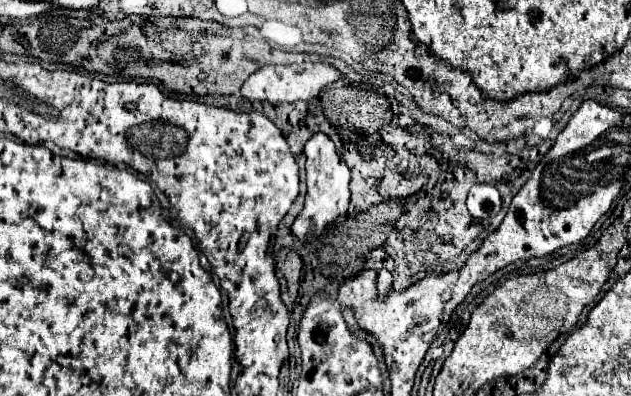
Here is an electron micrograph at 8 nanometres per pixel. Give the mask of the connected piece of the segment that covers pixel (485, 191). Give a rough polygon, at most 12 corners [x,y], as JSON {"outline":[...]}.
{"outline":[[478,183],[468,193],[474,219],[494,217],[502,199],[494,185]]}

